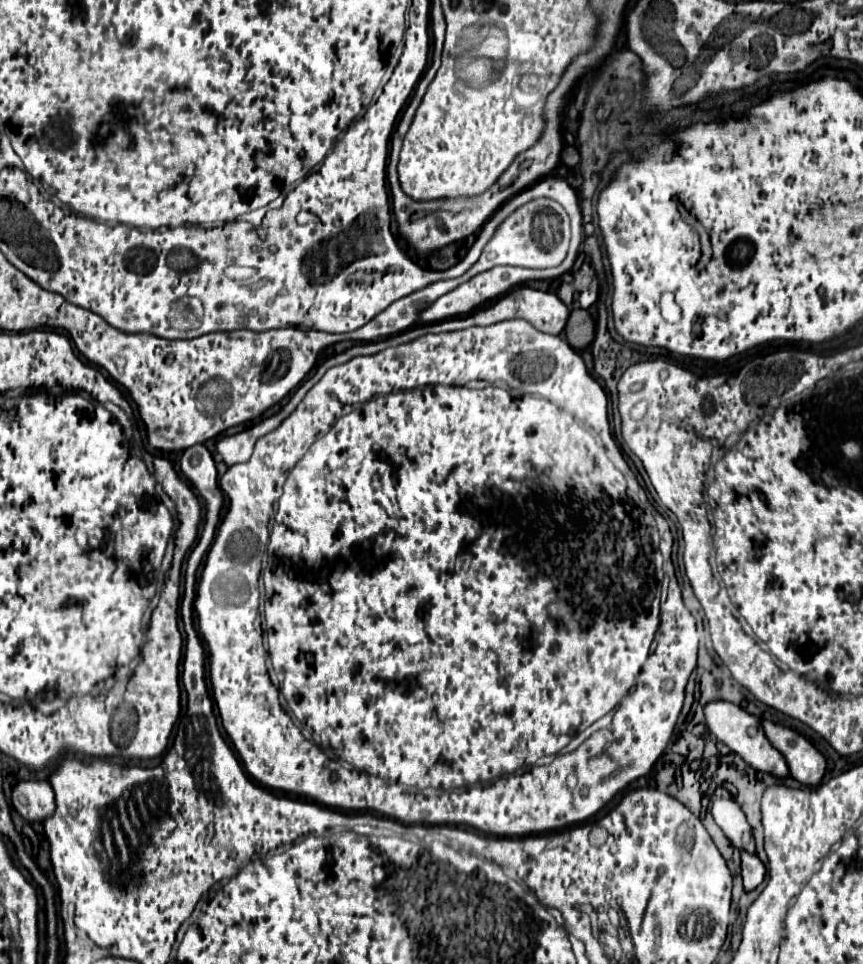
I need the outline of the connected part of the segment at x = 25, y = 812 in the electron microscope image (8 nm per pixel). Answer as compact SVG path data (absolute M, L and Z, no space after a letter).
M19 781L13 787L11 803L27 821L43 821L55 811L55 795L49 781Z

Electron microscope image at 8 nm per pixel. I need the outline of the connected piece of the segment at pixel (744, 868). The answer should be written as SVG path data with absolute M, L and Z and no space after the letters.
M743 853L741 855L741 875L743 875L743 889L749 893L763 883L765 865L759 861L757 855Z

